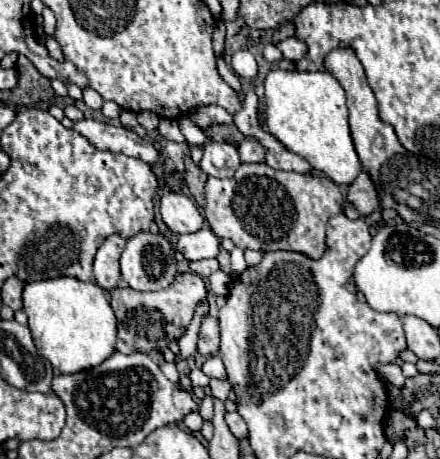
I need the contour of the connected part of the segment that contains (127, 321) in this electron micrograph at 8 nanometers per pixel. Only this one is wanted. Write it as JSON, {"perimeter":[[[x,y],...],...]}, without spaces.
{"perimeter":[[[179,273],[167,289],[161,291],[135,291],[127,285],[119,285],[111,291],[111,307],[117,315],[117,351],[119,353],[149,353],[169,347],[171,341],[179,341],[189,327],[195,307],[207,301],[207,287],[203,277],[195,273]]]}

